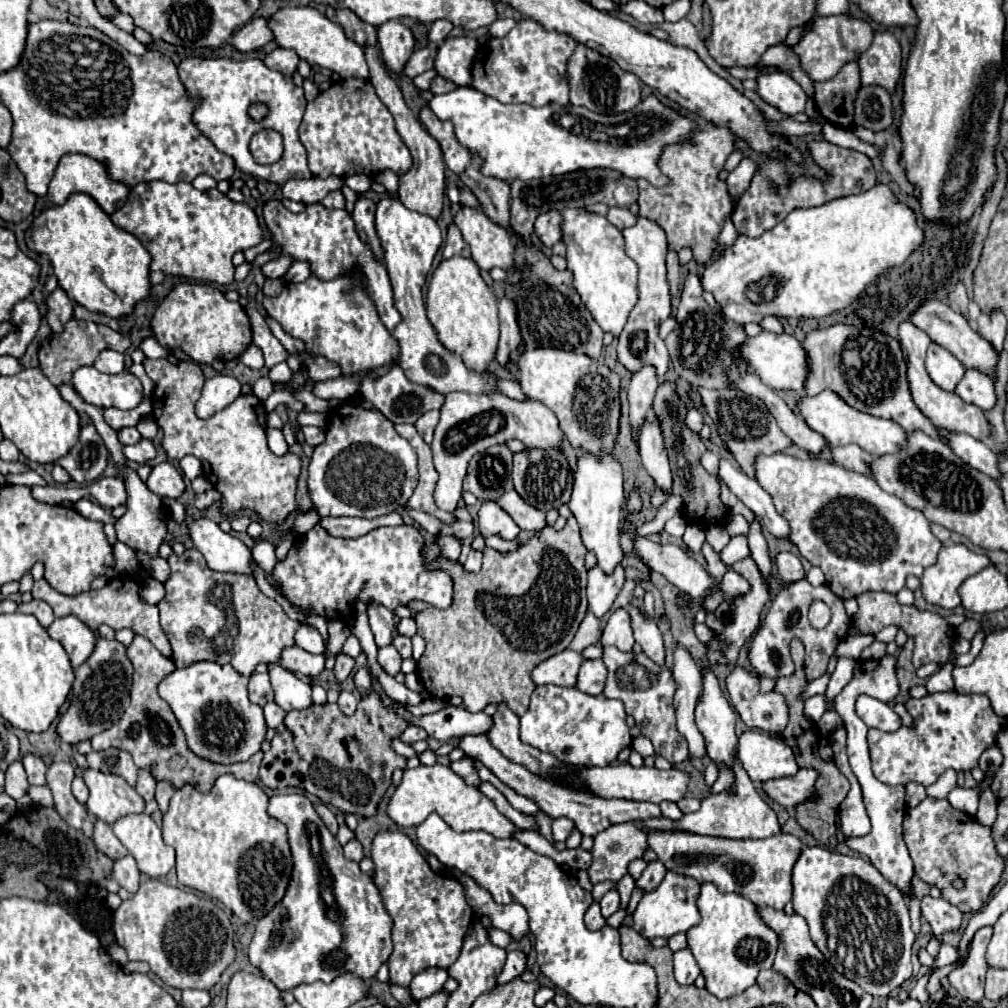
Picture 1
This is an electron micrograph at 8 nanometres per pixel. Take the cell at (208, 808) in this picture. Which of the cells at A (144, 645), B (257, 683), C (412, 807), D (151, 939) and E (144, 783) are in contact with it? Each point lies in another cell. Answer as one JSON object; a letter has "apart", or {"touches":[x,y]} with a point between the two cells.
{"A":{"touches":[214,779]},"B":"apart","C":"apart","D":{"touches":[207,896]},"E":"apart"}

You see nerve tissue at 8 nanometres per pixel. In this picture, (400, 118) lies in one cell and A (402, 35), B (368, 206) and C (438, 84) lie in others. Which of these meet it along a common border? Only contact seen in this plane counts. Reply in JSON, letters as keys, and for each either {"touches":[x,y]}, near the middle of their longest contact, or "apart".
{"A":{"touches":[380,55]},"B":"apart","C":"apart"}

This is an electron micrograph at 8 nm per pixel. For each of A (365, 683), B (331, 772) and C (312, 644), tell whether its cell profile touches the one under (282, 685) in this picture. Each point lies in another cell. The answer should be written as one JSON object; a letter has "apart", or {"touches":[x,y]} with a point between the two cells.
{"A":"apart","B":{"touches":[300,709]},"C":"apart"}

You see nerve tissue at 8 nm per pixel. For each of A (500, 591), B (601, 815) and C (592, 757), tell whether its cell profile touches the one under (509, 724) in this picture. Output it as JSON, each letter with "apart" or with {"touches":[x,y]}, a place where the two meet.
{"A":{"touches":[509,708]},"B":{"touches":[508,757]},"C":{"touches":[533,745]}}

